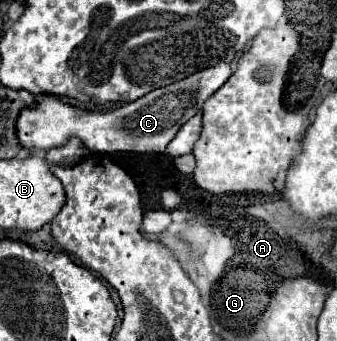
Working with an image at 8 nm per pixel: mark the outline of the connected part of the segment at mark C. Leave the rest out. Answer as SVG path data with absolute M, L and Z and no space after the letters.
M219 61L213 67L189 75L187 79L155 89L133 103L97 113L71 107L63 103L61 97L41 95L35 99L35 109L21 111L17 137L23 141L21 145L31 151L47 151L63 145L69 137L79 137L91 151L99 153L165 153L167 143L175 137L183 123L203 109L203 103L231 77L231 73L231 65L227 61Z

